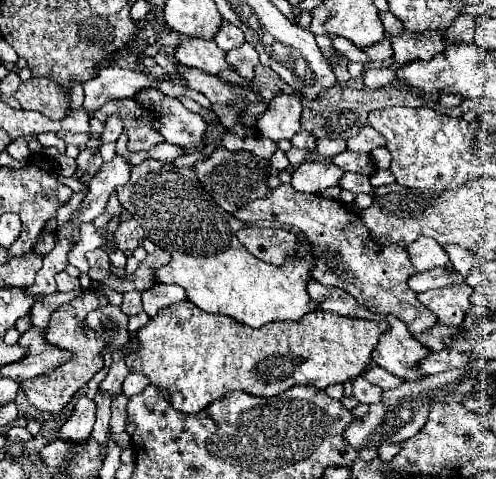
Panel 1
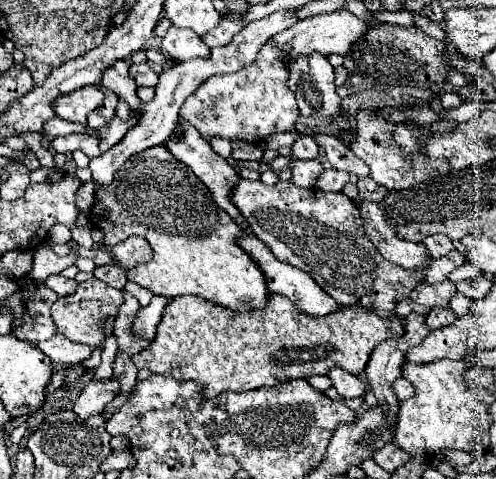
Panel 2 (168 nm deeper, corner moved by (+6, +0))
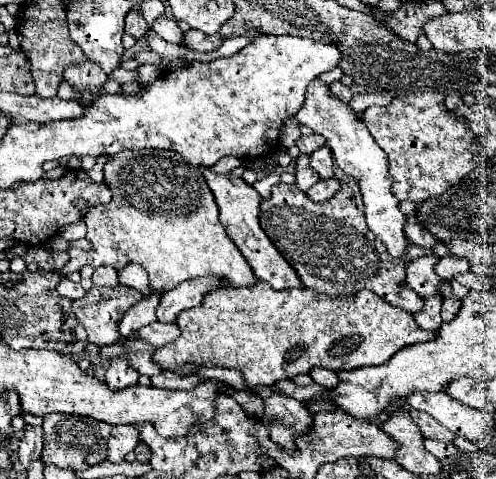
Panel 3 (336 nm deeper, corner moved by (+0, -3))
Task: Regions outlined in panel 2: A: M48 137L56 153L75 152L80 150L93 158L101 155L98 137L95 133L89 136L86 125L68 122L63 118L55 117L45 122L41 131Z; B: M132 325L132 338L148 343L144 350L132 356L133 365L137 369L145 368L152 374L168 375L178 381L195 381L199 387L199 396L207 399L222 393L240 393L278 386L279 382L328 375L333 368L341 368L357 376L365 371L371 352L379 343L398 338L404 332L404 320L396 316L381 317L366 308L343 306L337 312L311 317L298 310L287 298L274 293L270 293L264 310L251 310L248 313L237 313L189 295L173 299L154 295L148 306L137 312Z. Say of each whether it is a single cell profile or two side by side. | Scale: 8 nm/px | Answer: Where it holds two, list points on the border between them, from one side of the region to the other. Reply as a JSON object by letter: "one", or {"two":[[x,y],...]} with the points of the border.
{"A":{"two":[[87,132],[66,133],[57,136],[51,142]]},"B":{"two":[[168,299],[156,325],[155,336],[148,343]]}}

